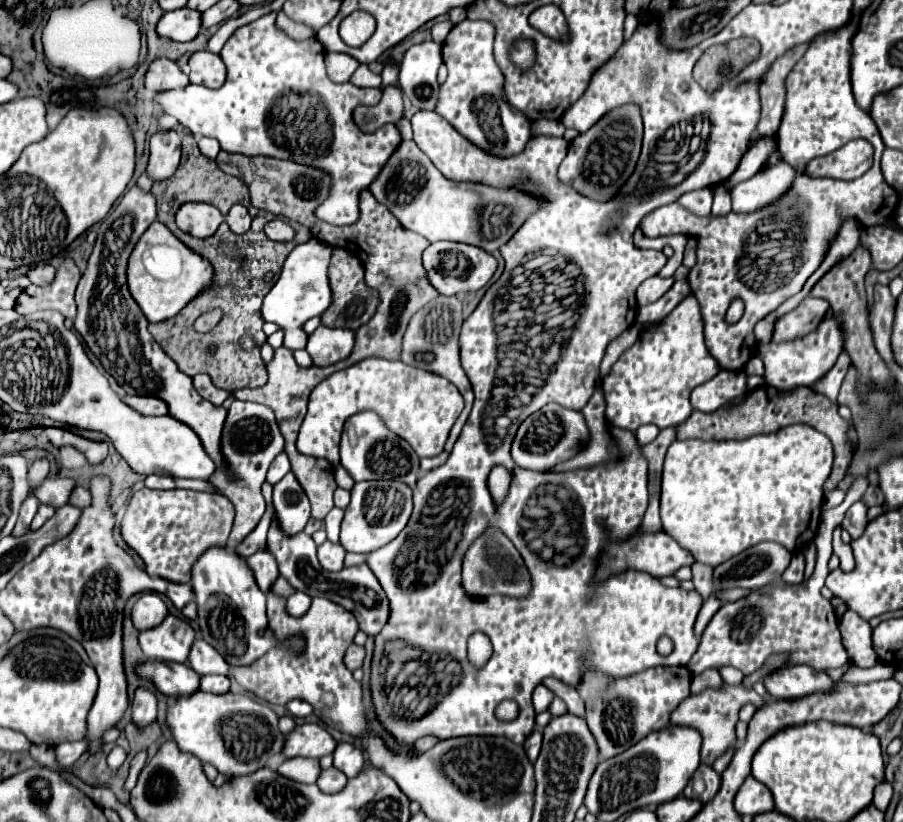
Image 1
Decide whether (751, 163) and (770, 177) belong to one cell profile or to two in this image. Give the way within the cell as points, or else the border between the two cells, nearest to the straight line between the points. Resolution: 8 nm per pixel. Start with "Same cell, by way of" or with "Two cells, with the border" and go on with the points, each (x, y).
Two cells, with the border (730, 191), (734, 186), (749, 180), (765, 167)

